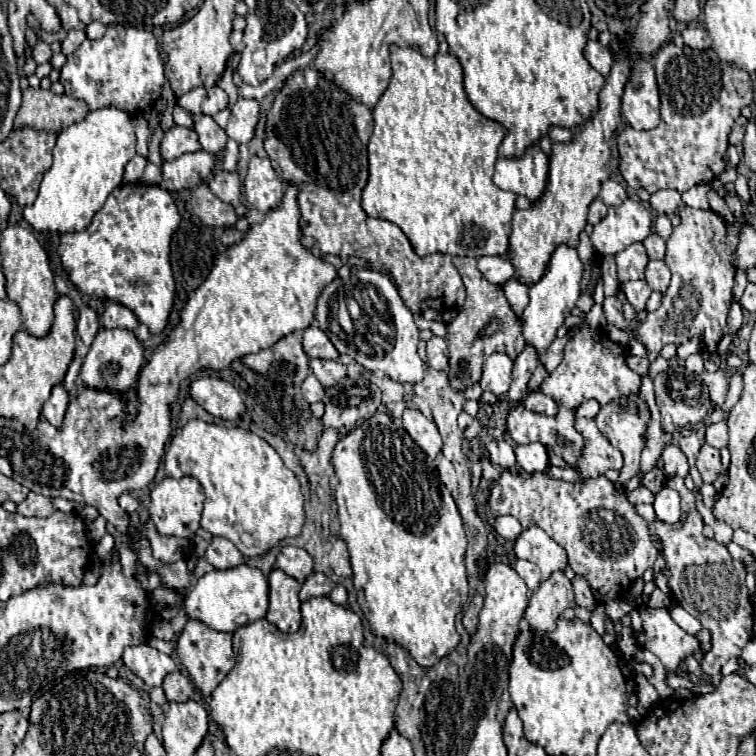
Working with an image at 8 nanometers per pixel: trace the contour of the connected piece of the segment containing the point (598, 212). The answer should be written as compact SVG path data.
M595 199L591 203L591 207L589 207L589 223L591 225L597 225L605 215L607 215L607 207L599 199Z

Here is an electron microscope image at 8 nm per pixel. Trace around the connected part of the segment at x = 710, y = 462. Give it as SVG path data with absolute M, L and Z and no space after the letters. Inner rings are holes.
M705 443L697 455L697 469L703 477L703 483L713 483L719 477L719 469L721 469L719 449Z

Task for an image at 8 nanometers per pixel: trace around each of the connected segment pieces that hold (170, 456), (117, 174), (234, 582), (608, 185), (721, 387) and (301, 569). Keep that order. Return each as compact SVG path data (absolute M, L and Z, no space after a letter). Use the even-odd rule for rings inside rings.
M191 419L185 423L185 427L179 433L173 435L163 465L167 477L179 479L189 475L201 483L205 491L201 527L213 535L229 539L247 557L263 555L281 539L297 537L301 533L305 511L303 511L303 495L299 481L285 467L277 451L265 439L261 439L259 435L247 429L221 427L215 423L205 423L201 419Z
M103 107L91 111L81 123L73 123L71 127L59 133L57 143L53 147L53 165L43 175L35 203L23 209L23 219L35 231L47 231L47 233L73 233L87 229L87 225L91 225L93 215L105 205L109 193L121 185L123 169L133 157L135 157L135 125L131 115L115 107Z
M239 565L233 569L213 569L205 573L187 593L183 609L191 619L199 619L215 631L233 633L237 627L265 617L269 603L269 583L261 569Z
M605 181L601 191L599 191L599 199L611 207L611 205L621 205L627 199L627 193L623 189L623 185L619 185L617 181Z
M703 371L701 377L703 377L703 381L707 383L707 387L709 387L709 391L711 391L711 401L721 407L721 405L725 403L727 389L729 389L729 383L727 383L725 373L723 373L723 371L717 371L717 373Z
M285 545L275 559L275 567L303 583L313 573L313 557L301 547Z

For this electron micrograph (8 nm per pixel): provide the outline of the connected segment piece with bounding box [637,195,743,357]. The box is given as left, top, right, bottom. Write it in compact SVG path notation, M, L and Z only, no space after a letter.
M725 195L729 209L735 215L735 223L727 223L721 215L713 211L701 211L685 207L679 217L681 225L673 229L667 239L667 255L665 263L671 269L671 285L663 297L663 305L647 313L645 321L639 323L637 335L641 343L647 347L649 355L659 355L661 347L667 343L681 345L691 337L699 335L703 341L703 349L709 353L725 355L731 347L733 335L727 327L727 313L731 307L731 291L735 277L735 247L739 243L739 223L743 221L741 201L737 195Z

